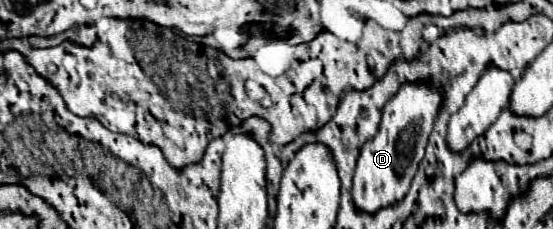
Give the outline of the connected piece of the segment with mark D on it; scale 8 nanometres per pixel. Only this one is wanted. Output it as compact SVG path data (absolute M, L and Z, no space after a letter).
M432 80L404 82L398 92L386 102L382 110L382 122L372 140L360 148L358 164L352 180L354 204L366 212L376 212L382 206L394 204L404 198L410 182L424 158L428 138L434 130L434 122L444 106L444 86Z

